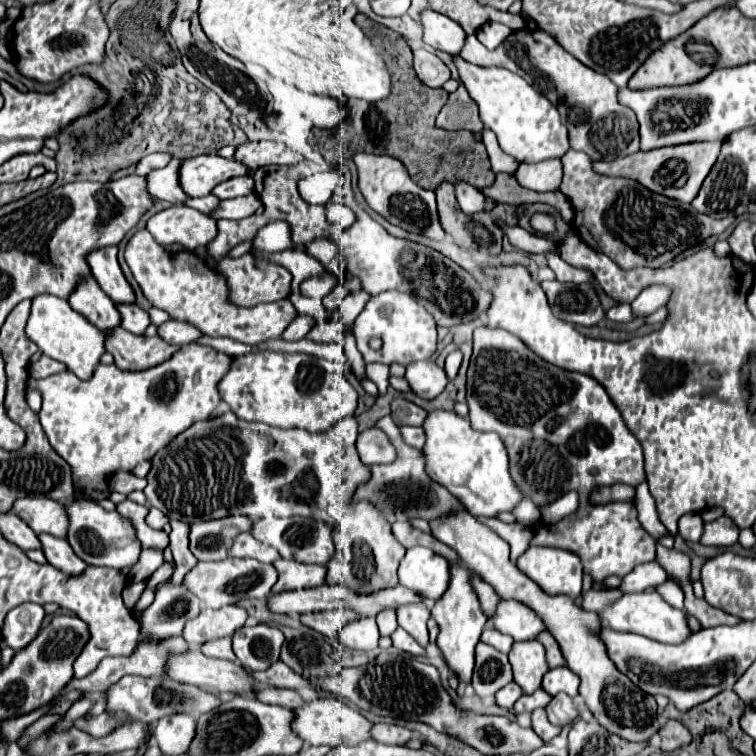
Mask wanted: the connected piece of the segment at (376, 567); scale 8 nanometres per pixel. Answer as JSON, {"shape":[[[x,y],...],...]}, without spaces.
{"shape":[[[224,412],[216,418],[210,418],[210,420],[204,420],[200,424],[194,424],[192,428],[184,430],[180,436],[176,436],[166,448],[162,448],[160,452],[156,452],[156,456],[152,458],[152,470],[148,474],[148,486],[144,488],[144,494],[148,498],[148,504],[162,510],[168,518],[176,518],[176,520],[188,520],[190,524],[194,524],[196,520],[214,520],[214,518],[224,518],[224,516],[230,516],[230,514],[244,514],[244,516],[252,516],[256,518],[256,510],[260,514],[274,514],[274,516],[308,516],[308,518],[316,518],[324,524],[328,524],[332,528],[332,536],[334,536],[334,544],[336,544],[336,554],[334,558],[328,562],[328,574],[326,574],[326,582],[328,584],[340,584],[340,586],[346,586],[348,590],[352,590],[354,594],[374,594],[374,592],[380,592],[384,588],[394,588],[398,586],[398,564],[400,560],[404,558],[406,554],[406,548],[394,540],[392,536],[392,530],[390,530],[390,524],[386,522],[384,514],[382,512],[376,512],[376,508],[372,508],[372,504],[366,504],[366,502],[358,502],[358,504],[352,504],[352,494],[354,490],[362,484],[362,480],[368,480],[368,468],[360,462],[358,458],[358,452],[356,452],[356,438],[358,438],[358,420],[354,416],[350,418],[344,418],[340,420],[334,428],[330,428],[328,432],[320,432],[320,434],[312,434],[308,430],[296,430],[296,428],[290,428],[290,430],[282,430],[282,428],[276,428],[276,426],[268,426],[268,424],[262,424],[262,422],[246,422],[246,420],[240,420],[234,412]]]}

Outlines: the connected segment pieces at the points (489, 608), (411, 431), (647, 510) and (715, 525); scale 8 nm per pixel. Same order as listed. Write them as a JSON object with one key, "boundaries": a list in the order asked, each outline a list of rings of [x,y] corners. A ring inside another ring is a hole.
{"boundaries":[[[[474,574],[474,578],[472,578],[472,586],[476,588],[476,594],[480,596],[480,604],[482,604],[482,608],[484,608],[484,614],[486,614],[488,618],[492,618],[494,612],[496,612],[496,608],[498,608],[498,604],[500,604],[498,594],[494,592],[494,588],[492,588],[488,582],[480,580],[476,574]]],[[[400,426],[404,442],[414,446],[414,448],[424,448],[426,444],[426,432],[424,428],[414,428],[414,426]]],[[[640,484],[636,488],[636,508],[638,508],[638,520],[642,524],[642,528],[652,536],[655,540],[660,539],[665,535],[669,535],[664,524],[660,522],[658,518],[658,512],[656,512],[656,504],[648,492],[648,486],[646,484]]],[[[722,516],[714,522],[704,524],[704,540],[700,540],[704,546],[732,546],[738,542],[740,528],[728,518]]]]}

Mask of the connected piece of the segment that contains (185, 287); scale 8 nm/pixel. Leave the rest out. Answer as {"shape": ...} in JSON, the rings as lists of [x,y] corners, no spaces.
{"shape":[[[140,230],[130,238],[124,256],[136,282],[152,306],[168,312],[174,320],[190,322],[202,334],[212,338],[224,336],[254,346],[270,338],[278,338],[280,332],[284,332],[284,328],[288,328],[288,324],[298,314],[288,298],[272,304],[258,304],[252,308],[226,304],[228,288],[224,288],[224,278],[218,272],[212,272],[206,260],[198,258],[192,252],[168,252],[150,236],[148,230]]]}

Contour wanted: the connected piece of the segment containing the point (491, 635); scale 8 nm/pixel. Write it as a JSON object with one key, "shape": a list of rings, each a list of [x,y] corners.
{"shape":[[[486,628],[486,630],[482,632],[482,638],[480,638],[480,640],[486,642],[486,644],[490,644],[490,646],[494,646],[496,650],[500,650],[500,652],[504,652],[504,654],[508,654],[510,648],[512,648],[512,644],[514,644],[512,636],[506,636],[506,634],[498,632],[496,628]]]}

